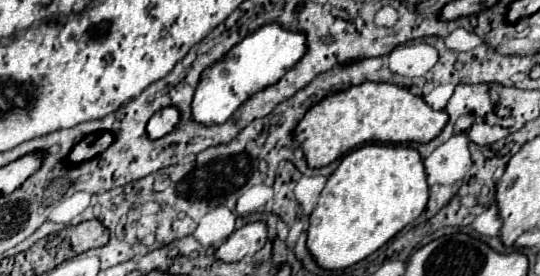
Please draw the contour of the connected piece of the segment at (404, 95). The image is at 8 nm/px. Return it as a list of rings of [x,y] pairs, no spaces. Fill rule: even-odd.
[[[364,82],[344,92],[332,94],[326,102],[310,108],[310,114],[296,126],[296,144],[304,148],[304,156],[310,168],[322,168],[344,156],[346,152],[366,142],[418,142],[426,144],[434,140],[448,124],[444,110],[430,108],[420,96],[414,96],[408,88],[396,84]]]

